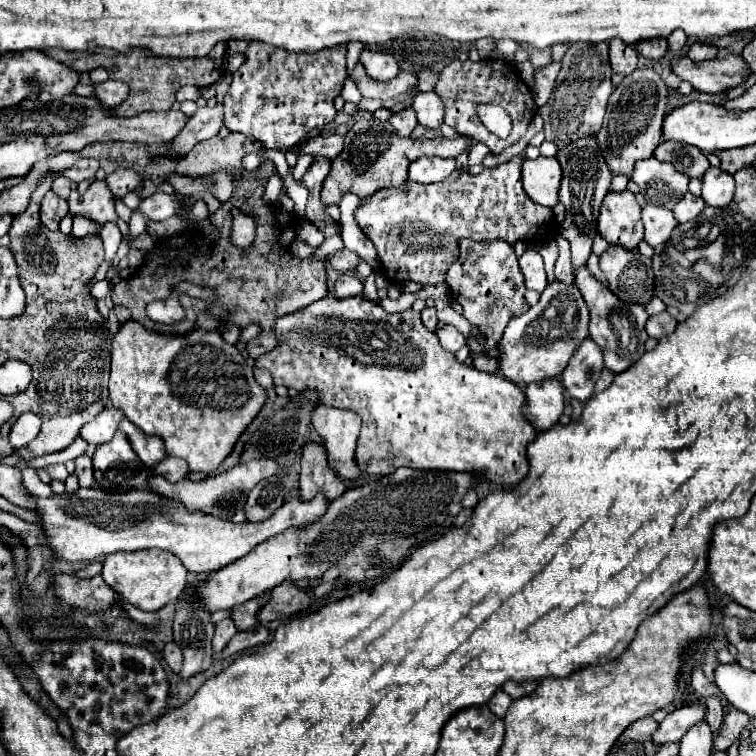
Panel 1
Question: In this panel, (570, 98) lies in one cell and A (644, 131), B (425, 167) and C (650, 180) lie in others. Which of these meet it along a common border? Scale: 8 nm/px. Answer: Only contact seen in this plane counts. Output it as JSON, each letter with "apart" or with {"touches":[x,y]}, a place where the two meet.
{"A":{"touches":[605,111]},"B":"apart","C":"apart"}

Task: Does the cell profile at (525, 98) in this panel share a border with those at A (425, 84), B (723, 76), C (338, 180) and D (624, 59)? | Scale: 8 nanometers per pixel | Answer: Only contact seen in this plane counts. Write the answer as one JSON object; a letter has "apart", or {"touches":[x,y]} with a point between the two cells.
{"A":{"touches":[437,81]},"B":"apart","C":{"touches":[467,135]},"D":"apart"}

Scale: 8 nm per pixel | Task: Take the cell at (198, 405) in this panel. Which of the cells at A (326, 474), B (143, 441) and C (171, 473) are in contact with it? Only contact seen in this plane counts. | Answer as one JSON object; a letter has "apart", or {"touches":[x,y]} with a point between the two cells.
{"A":"apart","B":{"touches":[147,433]},"C":{"touches":[181,458]}}

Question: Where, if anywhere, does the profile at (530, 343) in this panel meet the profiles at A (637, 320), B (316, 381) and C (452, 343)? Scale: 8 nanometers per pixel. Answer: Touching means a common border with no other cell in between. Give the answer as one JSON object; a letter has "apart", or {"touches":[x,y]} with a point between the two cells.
{"A":{"touches":[586,307]},"B":{"touches":[509,380]},"C":"apart"}

